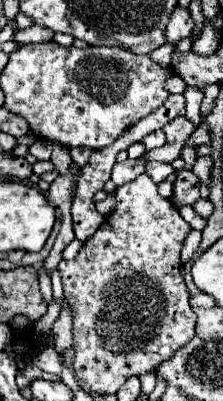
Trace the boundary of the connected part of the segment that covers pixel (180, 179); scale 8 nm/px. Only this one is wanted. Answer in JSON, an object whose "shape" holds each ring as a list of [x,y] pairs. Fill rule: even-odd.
{"shape":[[[188,169],[178,171],[174,181],[174,195],[170,201],[178,207],[178,205],[192,205],[198,199],[200,199],[200,179]]]}

